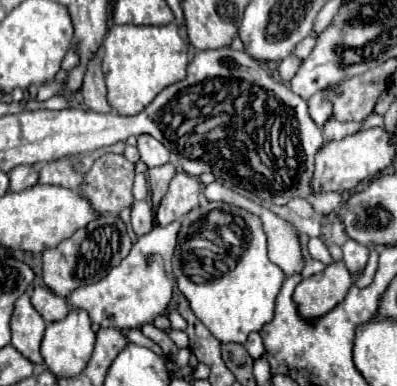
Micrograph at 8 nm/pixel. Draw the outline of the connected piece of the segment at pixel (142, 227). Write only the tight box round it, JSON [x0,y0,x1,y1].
[131,202,155,236]

